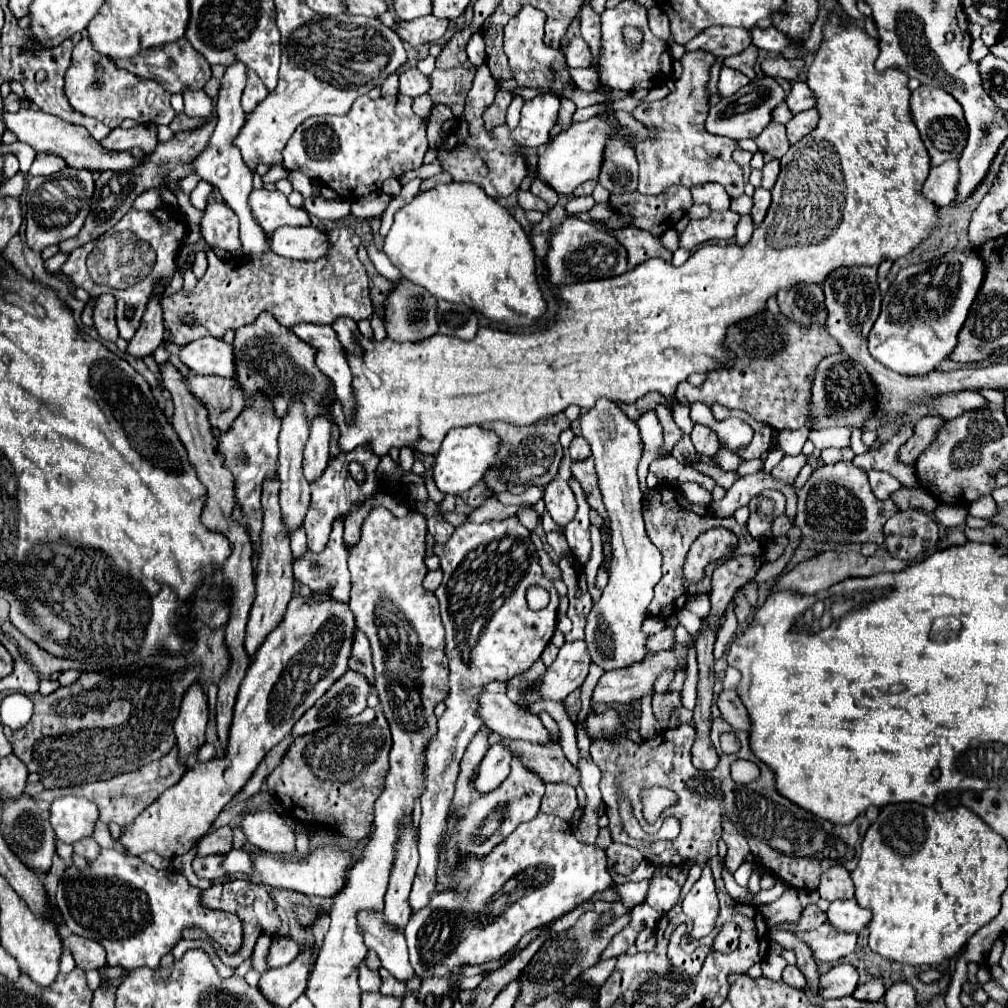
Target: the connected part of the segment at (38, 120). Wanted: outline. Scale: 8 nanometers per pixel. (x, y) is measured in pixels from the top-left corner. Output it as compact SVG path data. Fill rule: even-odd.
M31 108L19 110L17 114L3 114L3 120L11 132L15 132L19 142L29 144L35 152L53 152L59 154L69 166L73 168L91 168L91 170L111 170L111 172L127 172L143 164L143 158L133 158L131 152L107 152L99 142L83 130L83 126L71 126L69 122L63 122L61 118L55 118L45 112L35 112Z

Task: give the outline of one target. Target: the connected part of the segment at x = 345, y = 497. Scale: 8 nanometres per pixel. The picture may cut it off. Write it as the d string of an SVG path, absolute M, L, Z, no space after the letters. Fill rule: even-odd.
M359 446L355 448L353 452L341 452L335 460L329 462L327 470L323 472L323 476L311 484L311 508L307 512L307 518L305 518L305 532L307 532L307 546L313 554L319 554L327 542L329 542L329 534L331 534L331 528L333 528L333 522L335 520L345 520L347 514L361 506L365 500L369 500L375 490L377 490L377 476L375 476L375 470L377 470L377 464L379 464L379 458L369 450L369 446ZM351 460L357 460L359 464L365 466L367 470L367 480L359 486L351 476L349 476L349 462Z

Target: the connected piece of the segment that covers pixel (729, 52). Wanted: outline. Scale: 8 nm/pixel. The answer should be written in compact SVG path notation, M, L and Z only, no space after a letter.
M713 26L699 36L695 36L691 42L685 44L685 50L705 50L715 56L733 56L743 52L751 44L751 38L744 28L729 26Z

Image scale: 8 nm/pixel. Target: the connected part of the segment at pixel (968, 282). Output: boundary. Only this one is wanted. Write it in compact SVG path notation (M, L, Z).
M949 252L943 254L939 262L921 262L901 270L887 290L881 306L881 314L869 332L869 352L877 358L883 366L901 372L905 376L925 376L927 372L935 370L957 346L957 334L969 314L969 308L983 284L983 262L979 256L965 254L965 252Z

